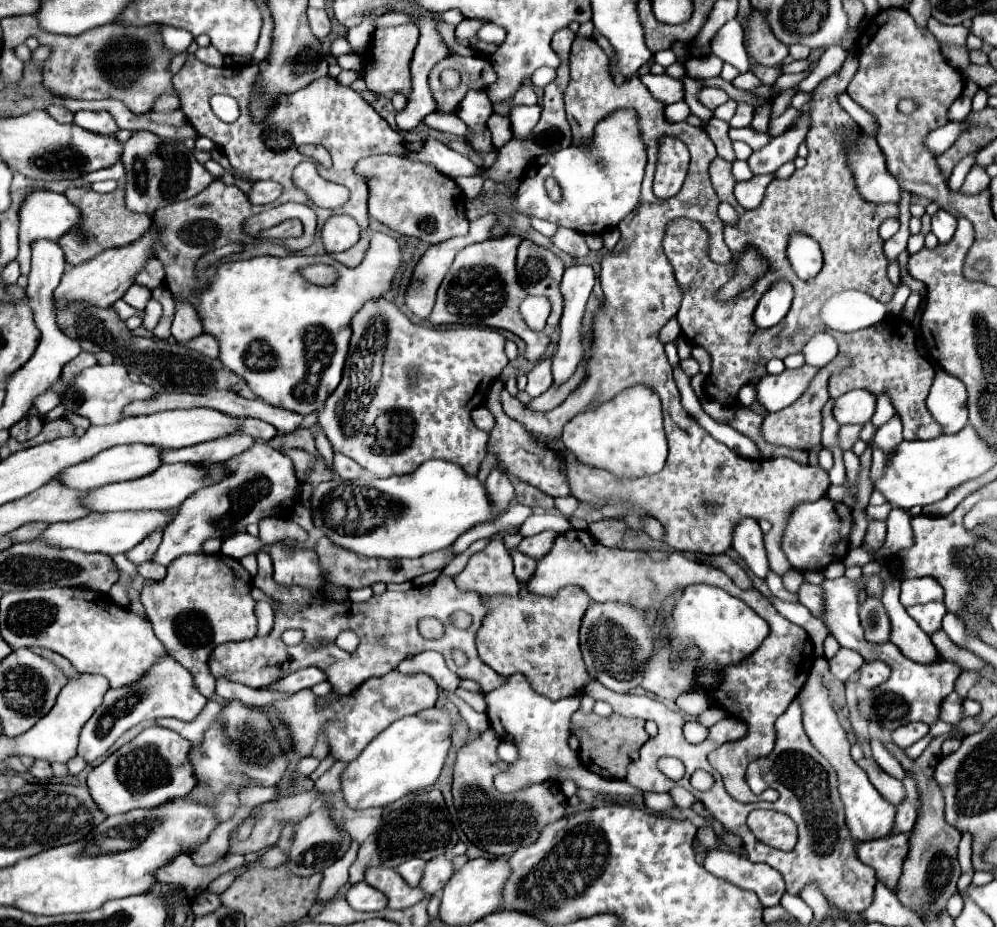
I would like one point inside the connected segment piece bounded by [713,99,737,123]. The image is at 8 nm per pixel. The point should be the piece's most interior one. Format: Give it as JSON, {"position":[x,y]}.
{"position":[725,112]}

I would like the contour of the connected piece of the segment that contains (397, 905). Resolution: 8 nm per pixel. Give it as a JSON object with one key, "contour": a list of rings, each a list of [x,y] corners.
{"contour":[[[369,867],[365,871],[365,883],[387,895],[389,909],[407,909],[425,897],[421,887],[407,885],[395,869],[387,867]]]}

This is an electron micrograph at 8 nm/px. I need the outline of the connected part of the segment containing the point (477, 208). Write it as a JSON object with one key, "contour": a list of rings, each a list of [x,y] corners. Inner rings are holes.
{"contour":[[[617,109],[597,123],[589,143],[573,143],[567,149],[533,159],[527,165],[517,193],[511,195],[487,191],[477,195],[475,199],[469,199],[467,219],[473,221],[487,213],[523,213],[527,217],[553,221],[561,227],[569,227],[579,233],[603,233],[603,229],[615,227],[637,205],[645,163],[647,147],[641,139],[637,113],[633,109]],[[549,177],[553,177],[559,183],[561,201],[549,201],[549,195],[545,191],[545,179]]]}

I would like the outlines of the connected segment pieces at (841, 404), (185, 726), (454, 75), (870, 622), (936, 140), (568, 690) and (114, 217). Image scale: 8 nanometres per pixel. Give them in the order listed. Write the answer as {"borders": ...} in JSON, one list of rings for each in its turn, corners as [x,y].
{"borders":[[[[855,389],[839,399],[835,399],[833,405],[833,417],[839,425],[849,425],[849,423],[867,423],[873,417],[875,411],[875,401],[877,397],[865,389]]],[[[209,701],[205,705],[205,709],[201,711],[201,715],[197,719],[193,719],[191,723],[181,723],[177,719],[157,719],[157,725],[167,727],[171,731],[177,731],[181,737],[185,737],[187,741],[191,741],[191,745],[199,747],[205,739],[205,733],[209,731],[209,727],[215,723],[215,719],[221,715],[221,705],[217,701]]],[[[447,69],[441,73],[441,83],[445,89],[455,89],[461,85],[461,75],[455,69]]],[[[867,597],[859,609],[859,617],[861,617],[861,625],[865,629],[865,639],[875,641],[875,643],[889,641],[889,619],[887,619],[879,599]]],[[[948,122],[947,125],[931,131],[923,143],[933,155],[941,155],[943,151],[951,147],[953,139],[957,139],[957,131],[963,131],[963,129],[965,129],[965,124],[962,122]]],[[[519,583],[519,593],[517,595],[481,595],[481,601],[487,609],[483,623],[477,631],[477,651],[479,657],[485,665],[489,665],[493,671],[499,675],[513,675],[513,673],[523,673],[529,677],[533,683],[535,691],[557,701],[563,697],[573,697],[585,693],[585,687],[593,681],[591,675],[587,675],[581,651],[579,651],[579,625],[581,617],[589,607],[589,595],[577,585],[569,585],[557,591],[557,595],[547,597],[547,595],[537,595],[527,589],[527,583]]],[[[119,183],[119,187],[115,191],[105,193],[105,195],[95,193],[89,187],[77,187],[77,189],[67,189],[65,197],[69,199],[69,203],[79,207],[79,211],[81,211],[81,223],[75,229],[77,239],[67,239],[67,241],[59,239],[59,245],[65,253],[65,261],[73,267],[97,257],[101,251],[135,243],[151,227],[149,215],[141,215],[141,213],[129,211],[125,207],[125,185],[123,183]]]]}

